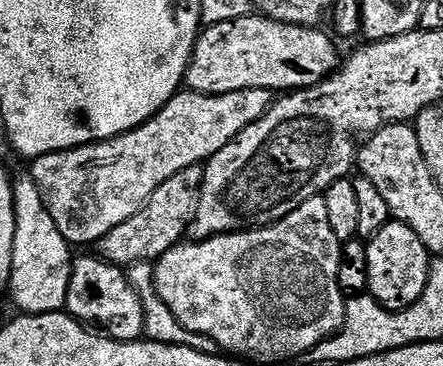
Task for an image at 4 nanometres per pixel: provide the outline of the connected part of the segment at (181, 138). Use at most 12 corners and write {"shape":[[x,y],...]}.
{"shape":[[179,92],[143,126],[33,159],[75,247],[124,224],[272,105]]}

